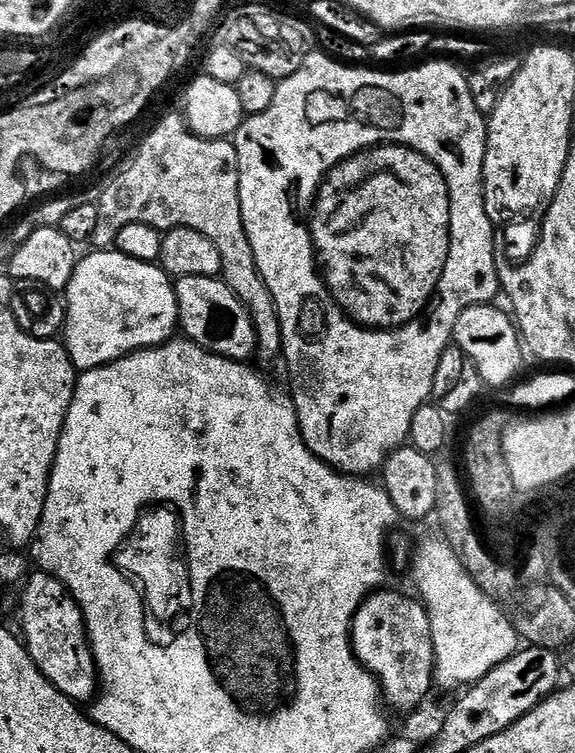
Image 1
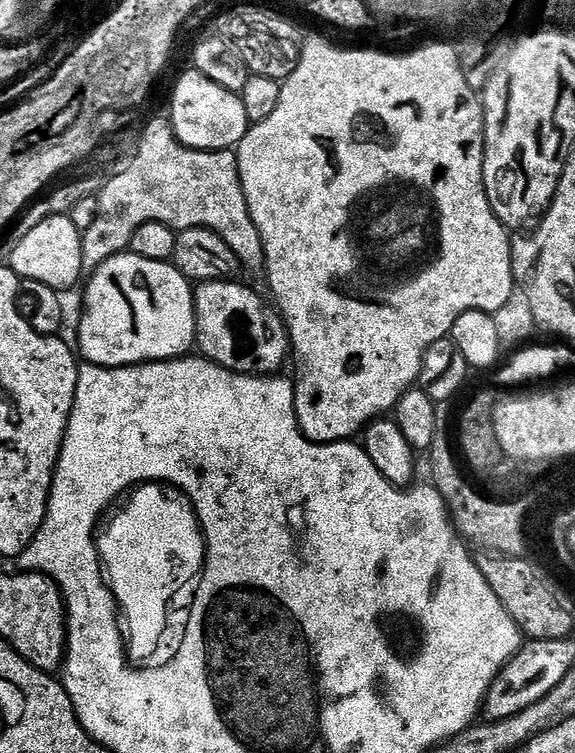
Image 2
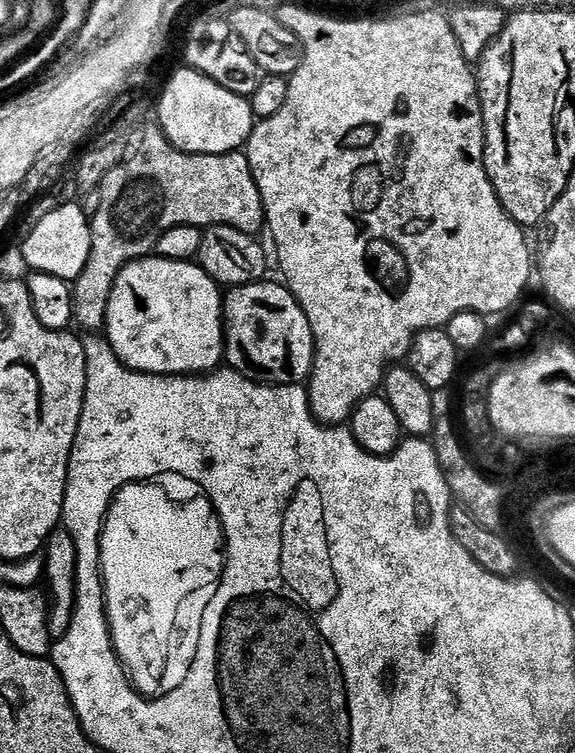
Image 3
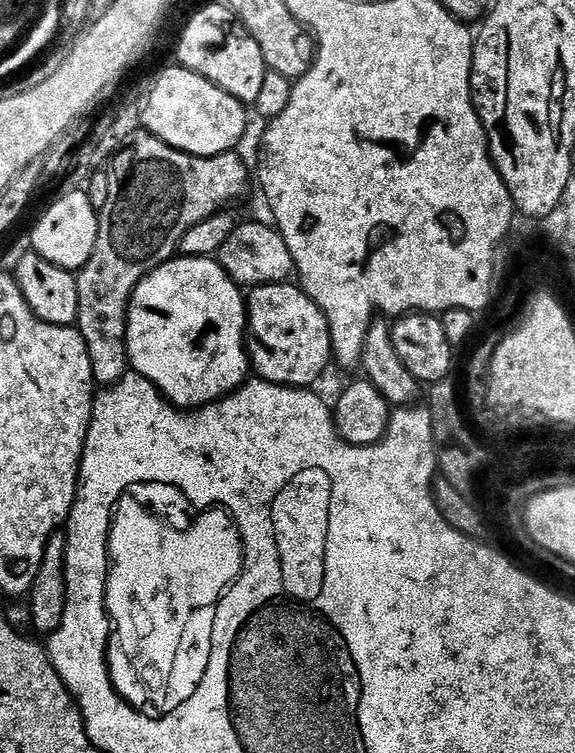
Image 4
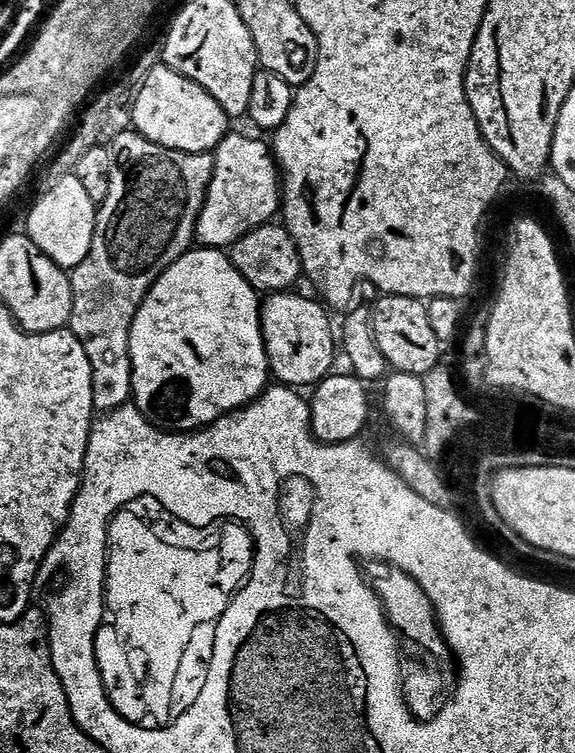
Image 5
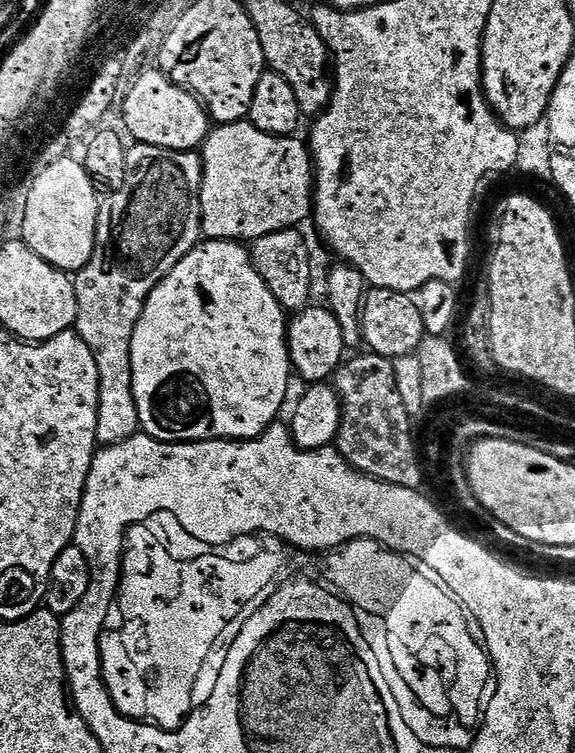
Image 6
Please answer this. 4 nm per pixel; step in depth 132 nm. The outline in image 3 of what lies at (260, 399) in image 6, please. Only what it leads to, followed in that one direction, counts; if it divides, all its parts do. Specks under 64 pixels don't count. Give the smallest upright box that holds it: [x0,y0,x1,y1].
[102,254,222,376]

